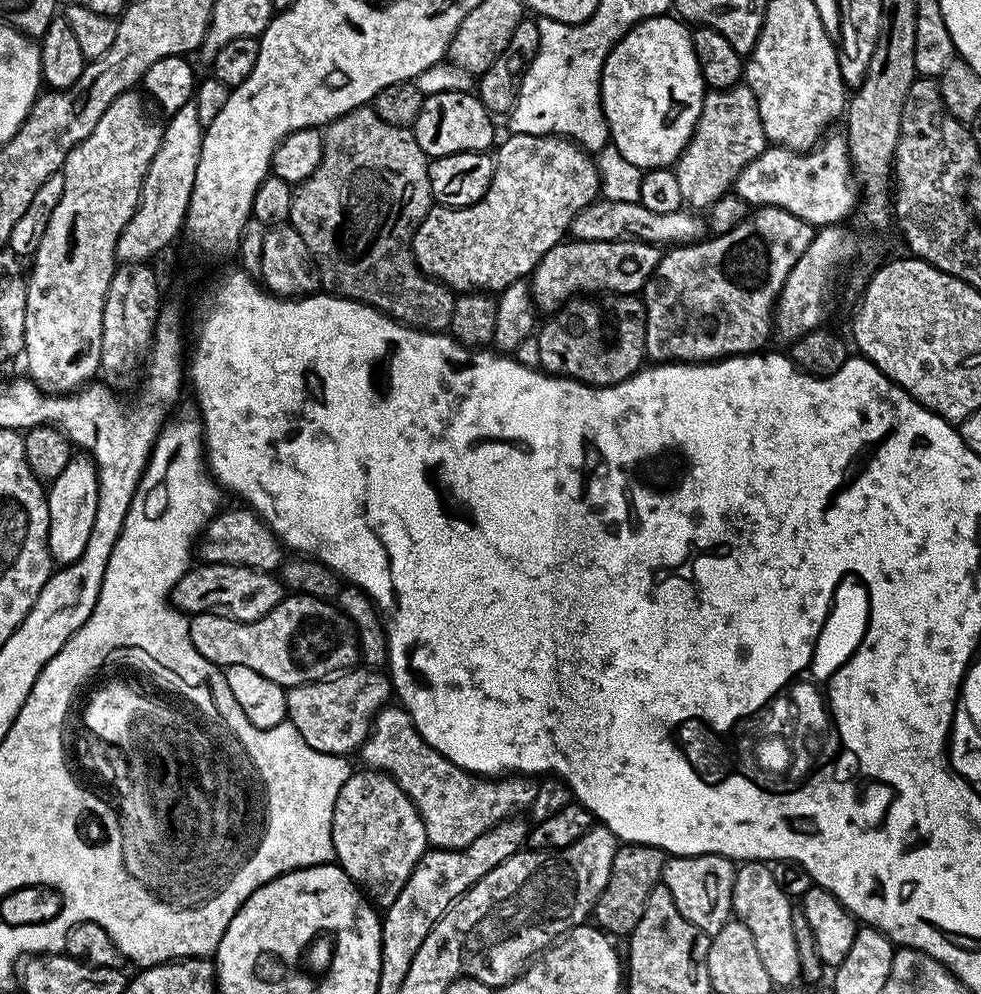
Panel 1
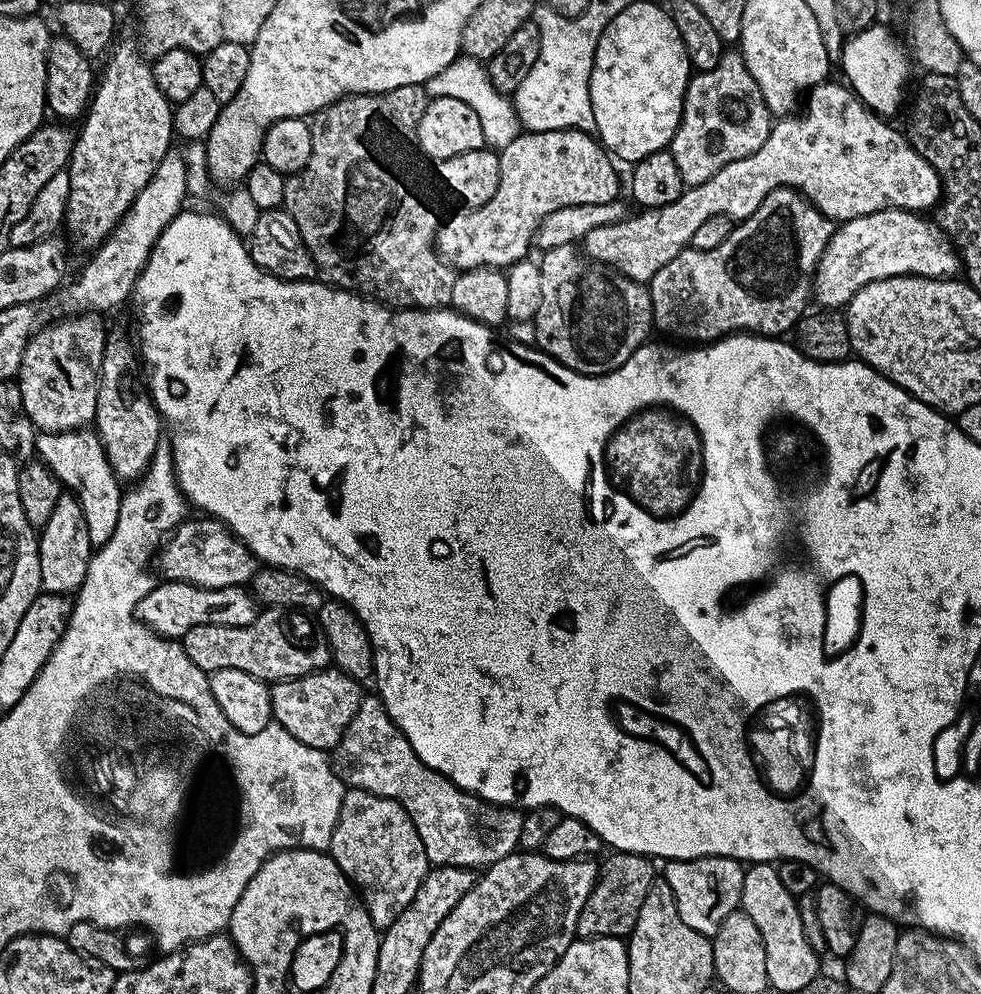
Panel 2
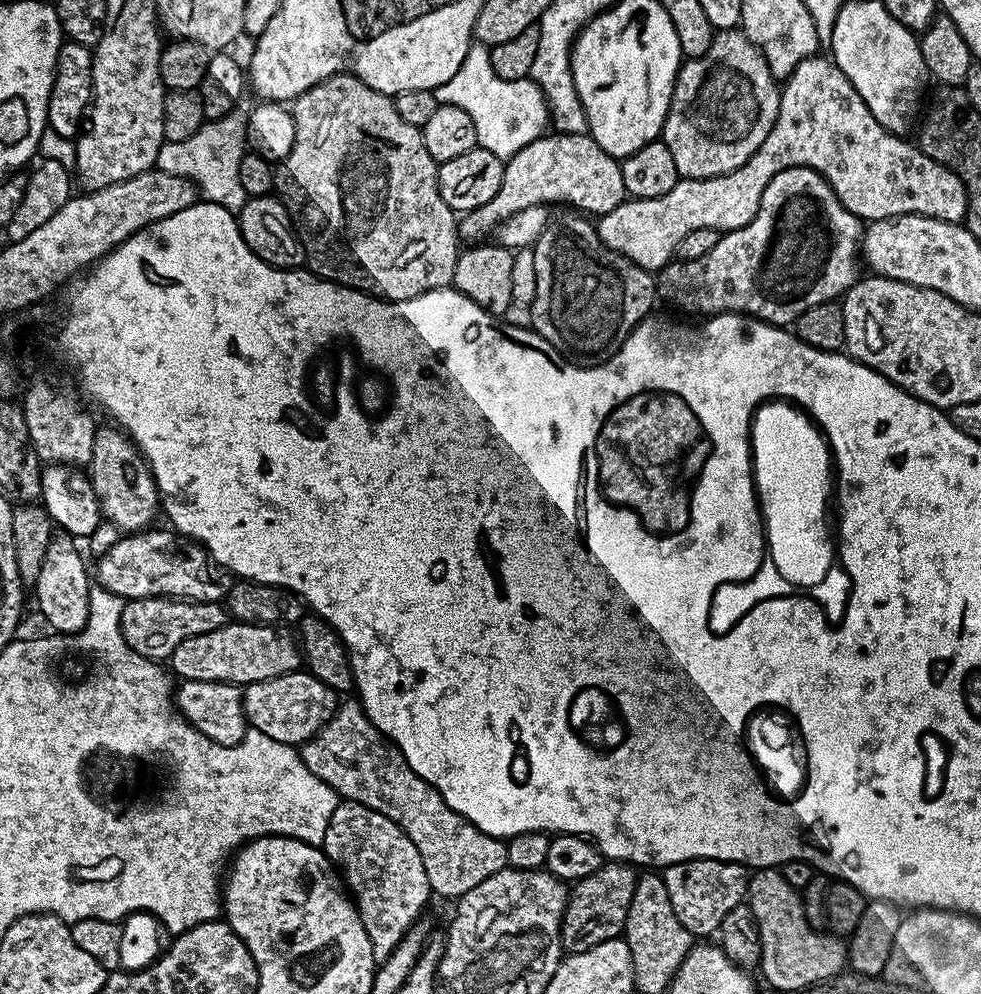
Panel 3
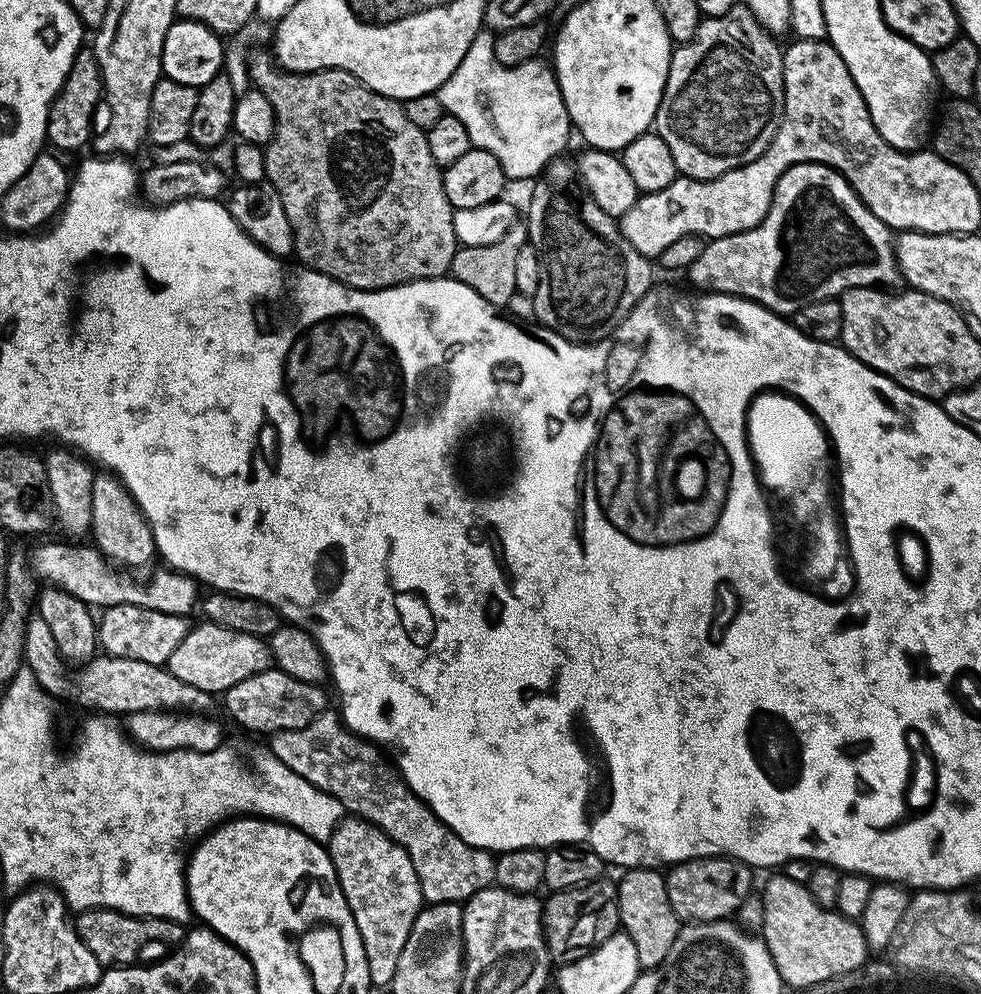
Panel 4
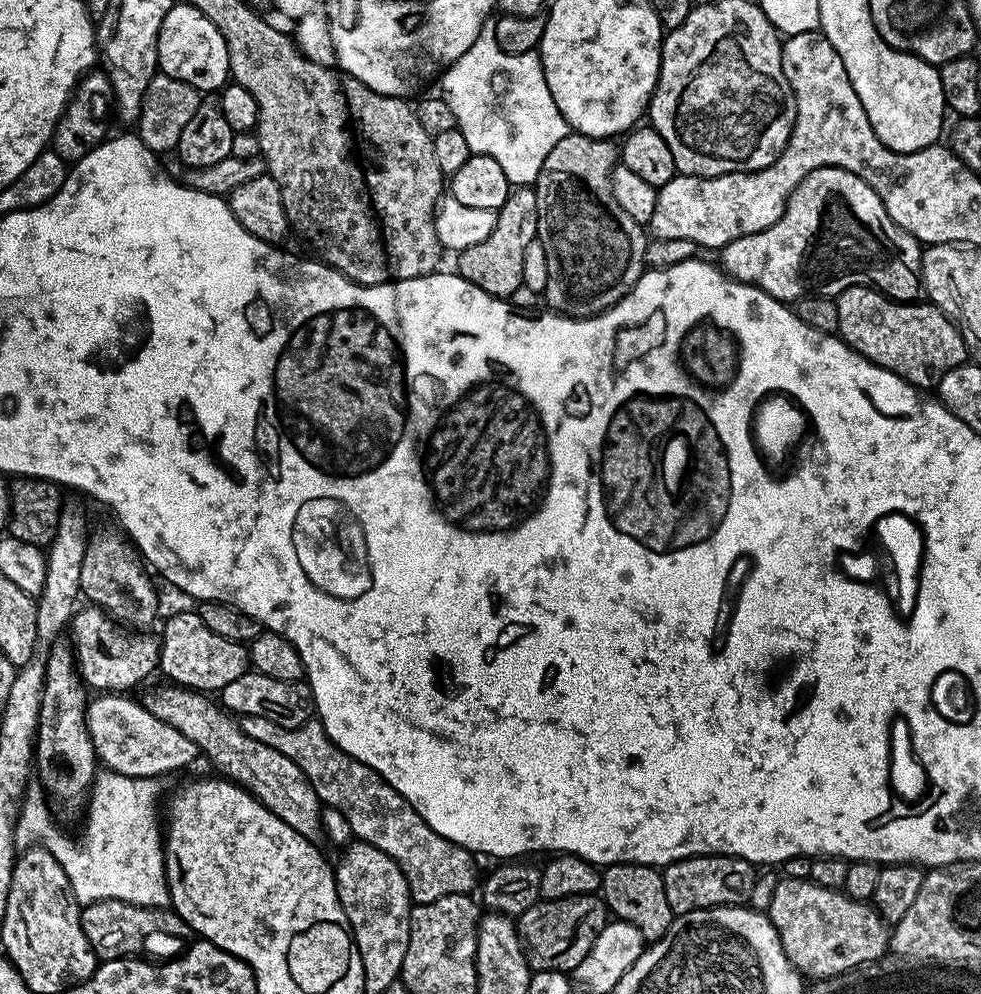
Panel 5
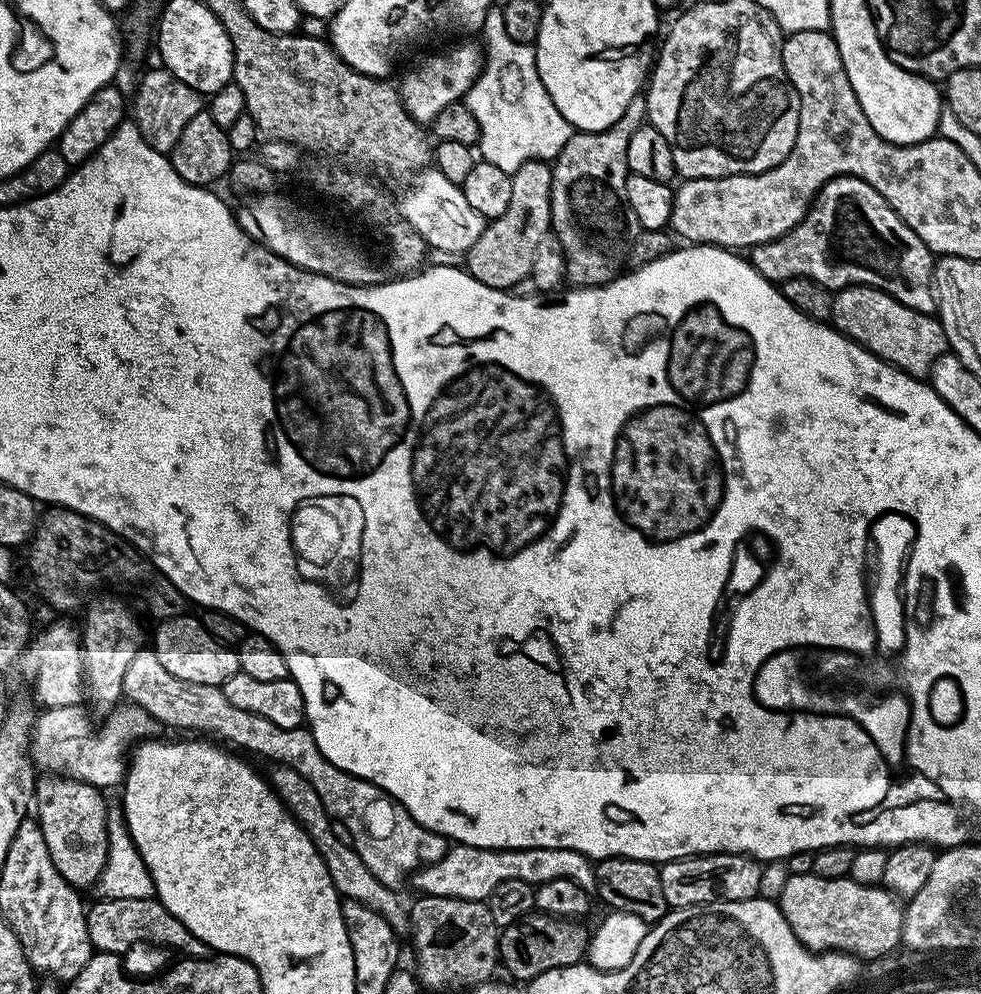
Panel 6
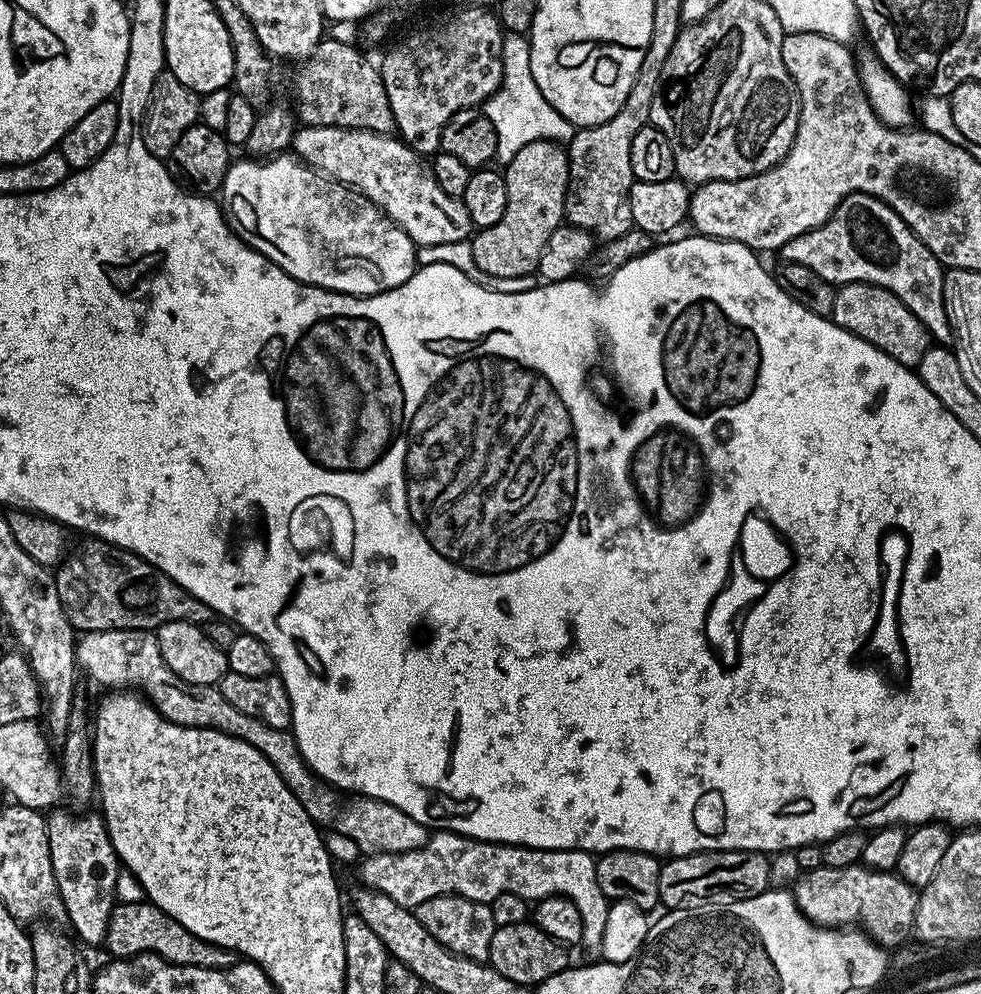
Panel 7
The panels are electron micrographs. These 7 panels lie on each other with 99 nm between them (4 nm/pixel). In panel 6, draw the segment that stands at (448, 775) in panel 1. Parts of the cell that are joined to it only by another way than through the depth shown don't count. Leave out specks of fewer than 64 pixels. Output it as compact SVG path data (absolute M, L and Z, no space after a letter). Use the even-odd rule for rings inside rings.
M144 646L140 649L127 667L123 695L137 708L146 710L146 714L153 716L157 725L189 728L192 731L189 733L207 734L233 749L265 756L272 760L273 765L285 764L302 774L302 778L306 778L306 782L314 786L318 798L322 798L322 806L346 833L362 862L366 862L369 870L387 888L399 889L404 880L403 872L415 873L421 866L438 862L448 853L449 841L438 833L431 832L429 828L422 827L390 794L326 762L307 727L282 730L274 726L274 722L262 718L262 714L238 710L238 706L233 706L226 699L223 687L202 686L198 682L182 682L182 678L174 678L174 674L170 674L170 670L165 670L162 662L158 662L158 654L151 647Z

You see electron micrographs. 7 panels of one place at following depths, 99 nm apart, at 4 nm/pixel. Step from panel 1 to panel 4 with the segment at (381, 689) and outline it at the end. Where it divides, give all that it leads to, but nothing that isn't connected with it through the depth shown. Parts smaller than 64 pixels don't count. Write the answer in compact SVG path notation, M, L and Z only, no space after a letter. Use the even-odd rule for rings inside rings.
M273 666L250 678L242 678L242 682L230 686L227 692L223 693L222 700L229 718L234 723L241 724L248 732L271 734L306 727L314 717L325 711L324 690L318 684L298 682L290 678L290 674Z

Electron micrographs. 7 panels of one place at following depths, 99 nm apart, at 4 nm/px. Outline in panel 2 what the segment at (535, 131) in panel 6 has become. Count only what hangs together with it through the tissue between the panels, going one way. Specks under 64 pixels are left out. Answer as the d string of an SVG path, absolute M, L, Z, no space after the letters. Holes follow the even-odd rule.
M463 54L456 57L446 70L434 74L424 83L424 88L432 98L458 98L473 108L474 114L478 114L478 122L482 122L482 134L485 145L499 150L506 147L522 131L520 119L516 116L513 101L505 93L496 92L488 77L487 67L481 61L472 56Z

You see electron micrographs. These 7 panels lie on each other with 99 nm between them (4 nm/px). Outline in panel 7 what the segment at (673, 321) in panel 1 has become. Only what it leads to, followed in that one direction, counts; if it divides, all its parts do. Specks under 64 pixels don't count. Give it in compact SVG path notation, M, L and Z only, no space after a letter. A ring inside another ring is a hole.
M861 192L850 194L830 214L822 226L786 242L778 250L781 261L810 266L826 282L841 284L877 284L890 290L926 326L937 345L948 346L954 337L944 301L944 273L940 259L928 249L898 218L886 202Z

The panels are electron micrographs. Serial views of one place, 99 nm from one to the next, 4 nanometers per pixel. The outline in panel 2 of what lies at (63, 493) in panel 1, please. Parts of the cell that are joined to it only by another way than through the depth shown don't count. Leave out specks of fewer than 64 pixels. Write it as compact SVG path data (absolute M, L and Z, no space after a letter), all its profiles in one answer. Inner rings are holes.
M71 494L61 495L60 500L54 506L54 514L50 514L50 522L42 529L38 536L38 562L40 563L40 586L45 593L53 596L68 596L75 593L82 586L86 578L86 570L92 567L94 545L90 542L86 522L82 518L80 503Z

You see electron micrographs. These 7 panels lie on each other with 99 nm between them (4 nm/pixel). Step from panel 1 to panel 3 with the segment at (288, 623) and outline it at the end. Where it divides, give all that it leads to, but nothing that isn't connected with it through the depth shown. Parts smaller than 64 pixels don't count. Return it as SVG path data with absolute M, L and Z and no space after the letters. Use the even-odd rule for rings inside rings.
M223 624L218 630L210 630L210 634L198 634L182 641L170 657L171 671L176 671L181 681L201 680L237 686L285 676L287 672L297 671L298 644L284 632L287 631L271 624Z

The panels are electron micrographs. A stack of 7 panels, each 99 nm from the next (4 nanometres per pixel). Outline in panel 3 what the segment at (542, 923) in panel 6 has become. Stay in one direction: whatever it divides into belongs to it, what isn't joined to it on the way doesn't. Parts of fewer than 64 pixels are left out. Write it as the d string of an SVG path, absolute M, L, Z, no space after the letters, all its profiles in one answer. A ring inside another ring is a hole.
M604 862L585 880L575 881L560 927L563 951L568 954L585 952L598 946L598 942L617 939L626 926L637 879L638 872L633 865L627 862Z

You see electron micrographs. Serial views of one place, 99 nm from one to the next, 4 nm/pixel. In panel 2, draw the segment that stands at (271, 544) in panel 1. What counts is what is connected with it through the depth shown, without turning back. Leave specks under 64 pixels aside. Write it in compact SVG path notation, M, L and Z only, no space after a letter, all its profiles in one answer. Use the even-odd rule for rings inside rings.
M186 518L165 539L158 552L161 577L199 588L239 588L247 585L258 571L254 553L238 537L232 535L220 520L199 519Z

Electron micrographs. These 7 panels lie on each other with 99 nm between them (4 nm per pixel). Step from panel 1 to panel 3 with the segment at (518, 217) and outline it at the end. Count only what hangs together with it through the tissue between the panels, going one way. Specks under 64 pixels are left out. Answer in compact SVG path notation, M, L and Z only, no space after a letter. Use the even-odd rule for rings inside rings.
M545 134L539 136L534 142L530 142L530 146L522 146L522 150L518 150L518 154L514 154L506 161L502 174L502 186L498 190L498 194L494 194L494 198L490 198L490 202L486 202L482 207L463 213L458 220L458 232L465 241L480 242L487 237L484 235L488 231L489 235L506 218L510 218L518 210L526 210L526 206L564 204L560 206L571 206L581 213L599 218L610 210L614 210L614 206L623 204L625 199L620 160L606 154L606 150L602 150L598 146L598 142L592 140L591 135Z

